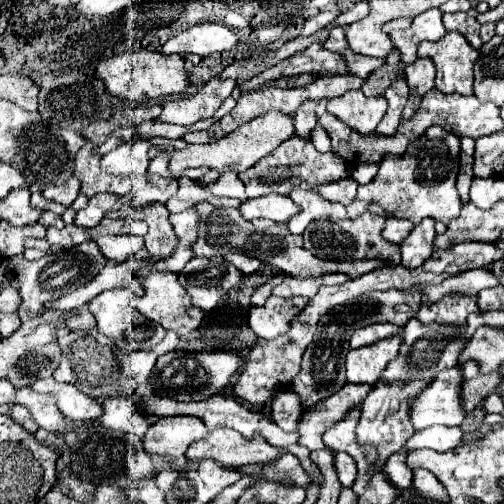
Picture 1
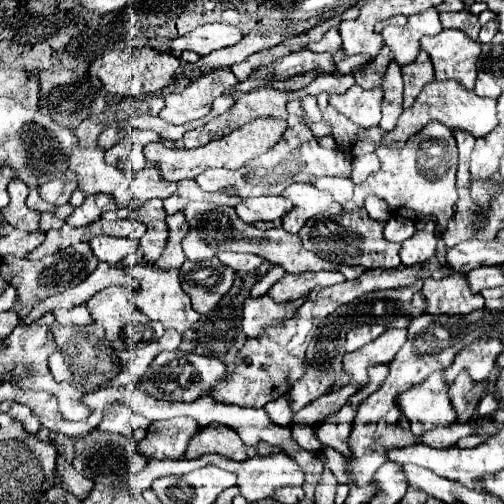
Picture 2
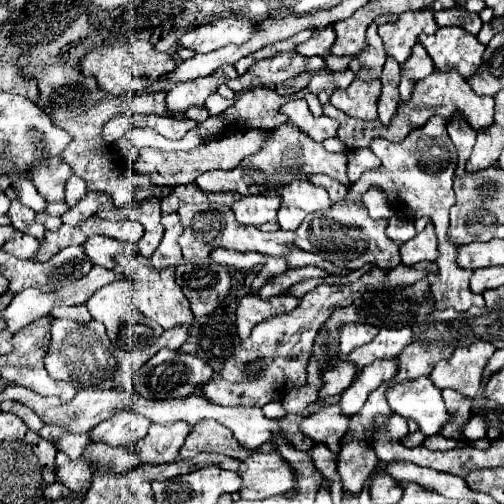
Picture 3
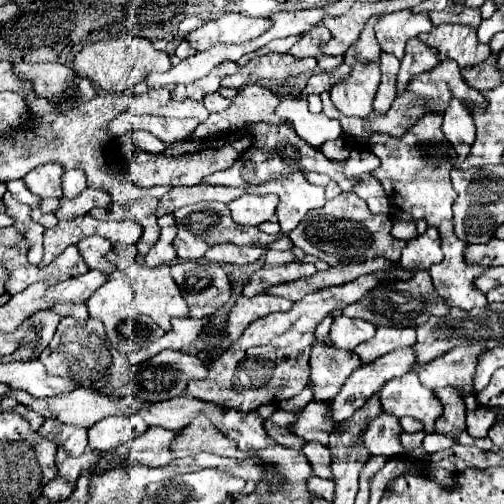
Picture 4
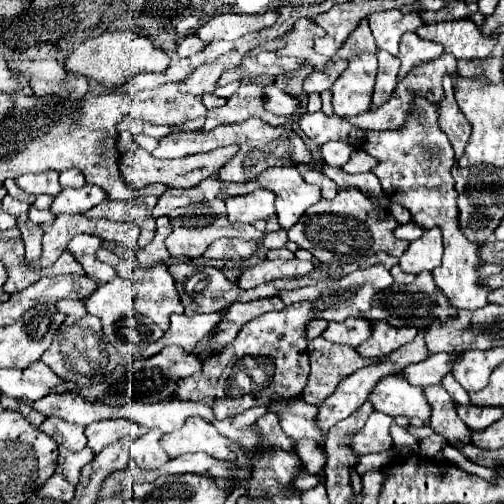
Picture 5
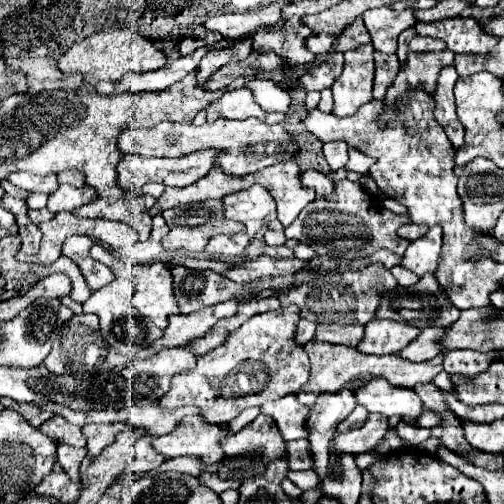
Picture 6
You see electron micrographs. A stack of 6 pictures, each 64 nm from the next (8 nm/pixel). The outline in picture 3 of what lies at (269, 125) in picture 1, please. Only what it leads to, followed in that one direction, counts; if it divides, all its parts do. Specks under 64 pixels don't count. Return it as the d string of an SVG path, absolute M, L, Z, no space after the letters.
M242 128L230 136L212 140L208 144L202 144L194 150L186 152L164 152L164 150L154 150L154 148L142 148L136 170L142 174L150 174L152 184L162 184L162 186L176 186L176 184L192 184L202 172L220 168L220 170L232 170L236 168L246 156L256 154L264 142L272 136L274 130L268 128Z

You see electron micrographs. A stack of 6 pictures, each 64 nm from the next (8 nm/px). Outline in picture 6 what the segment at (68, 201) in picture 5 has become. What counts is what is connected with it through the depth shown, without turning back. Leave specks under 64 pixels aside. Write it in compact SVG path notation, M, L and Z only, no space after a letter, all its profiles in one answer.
M62 184L54 194L50 194L48 198L48 210L50 212L74 212L76 208L84 206L84 204L90 204L92 200L96 200L98 194L94 188L88 188L88 186L82 186L82 188L74 188L70 184Z

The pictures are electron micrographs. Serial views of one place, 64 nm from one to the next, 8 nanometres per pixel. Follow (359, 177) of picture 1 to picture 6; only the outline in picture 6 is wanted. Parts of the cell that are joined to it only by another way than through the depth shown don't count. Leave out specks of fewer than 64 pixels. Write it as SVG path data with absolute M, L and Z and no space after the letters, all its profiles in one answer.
M350 148L350 160L346 162L344 168L350 170L350 172L356 172L356 174L366 174L366 172L369 172L369 168L372 164L374 164L374 158L362 154L360 150Z

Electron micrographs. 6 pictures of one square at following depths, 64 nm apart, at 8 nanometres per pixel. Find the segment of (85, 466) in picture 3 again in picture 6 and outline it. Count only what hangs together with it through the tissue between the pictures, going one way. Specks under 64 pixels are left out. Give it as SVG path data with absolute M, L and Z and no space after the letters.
M60 444L58 446L58 464L72 480L80 480L80 464L86 458L86 454L88 454L86 448L72 448L72 446Z

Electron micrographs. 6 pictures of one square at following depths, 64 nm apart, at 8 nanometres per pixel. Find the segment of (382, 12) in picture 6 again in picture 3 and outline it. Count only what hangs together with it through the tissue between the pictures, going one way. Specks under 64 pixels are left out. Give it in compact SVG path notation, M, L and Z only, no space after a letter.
M426 8L420 12L404 12L400 14L400 20L396 24L382 24L378 26L378 34L384 42L384 50L388 56L396 58L396 62L404 64L412 48L418 42L418 36L432 34L438 30L438 24L434 20L434 10Z

